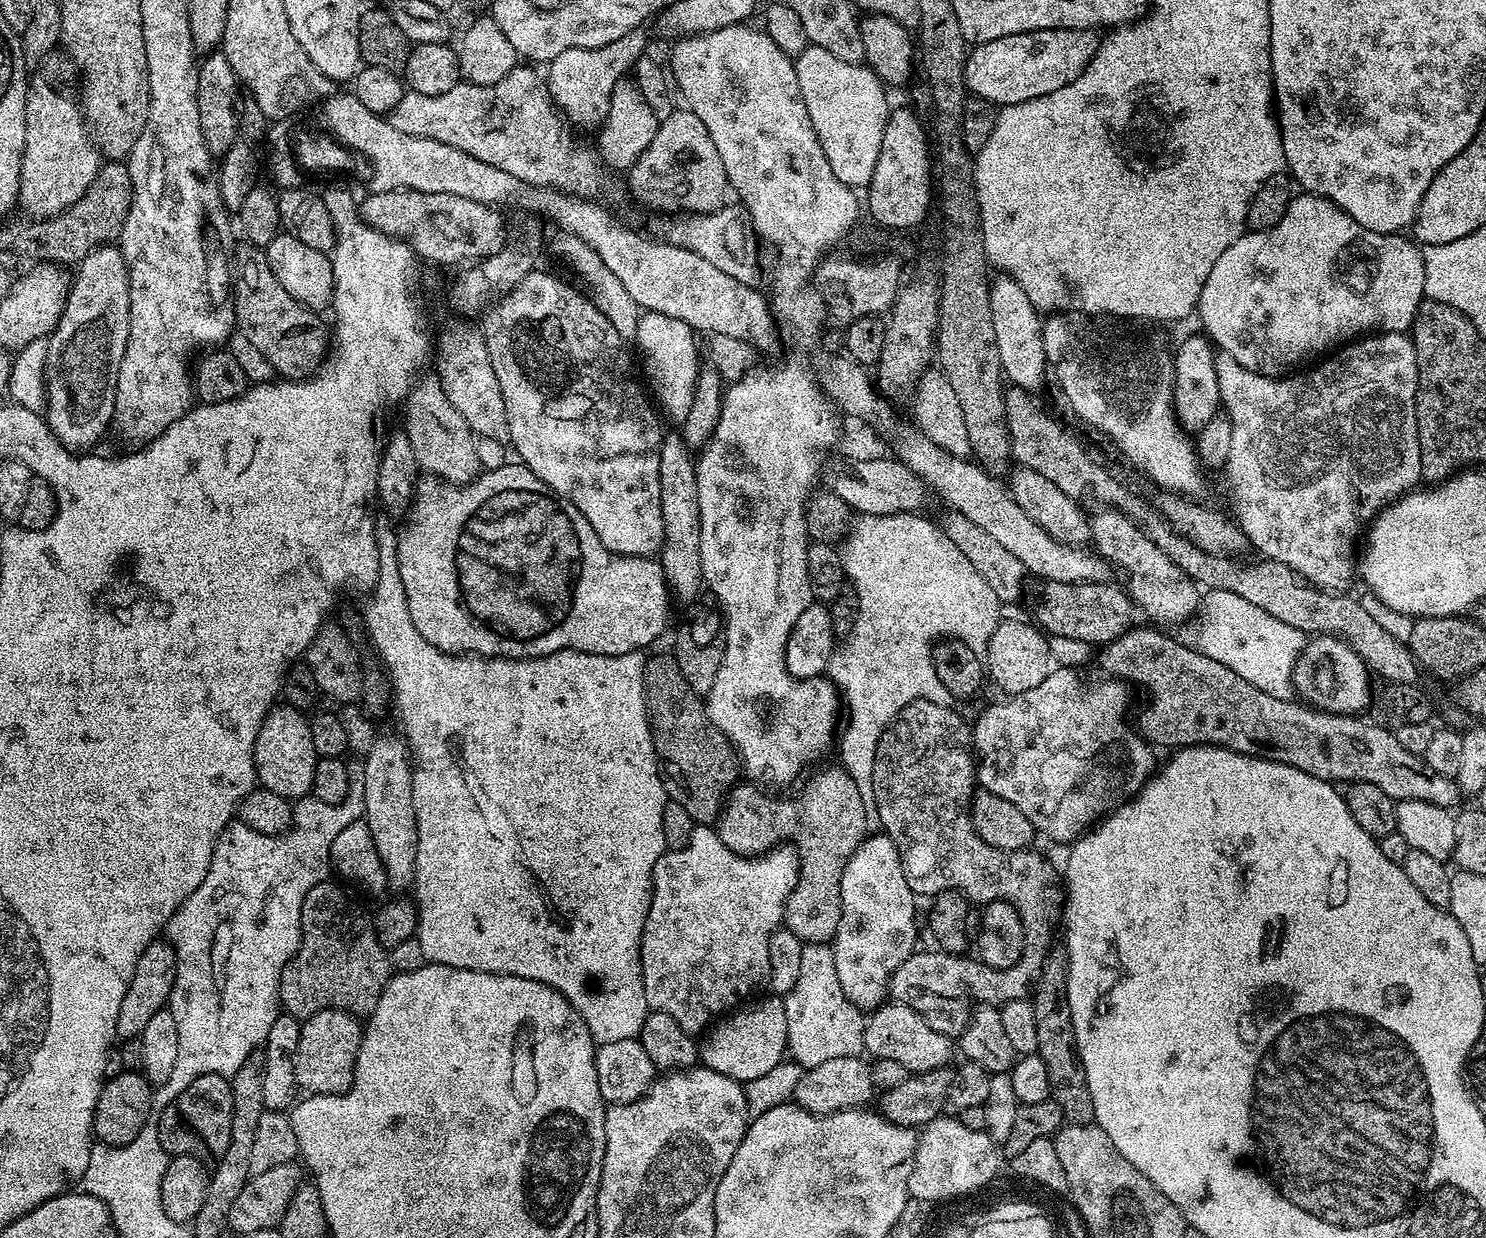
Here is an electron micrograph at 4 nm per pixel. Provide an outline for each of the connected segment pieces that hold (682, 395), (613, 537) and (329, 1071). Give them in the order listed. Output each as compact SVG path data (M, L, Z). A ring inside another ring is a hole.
M644 312L637 322L634 344L645 352L644 372L648 375L649 384L647 387L659 411L676 422L684 421L686 414L690 414L690 406L694 402L696 378L702 371L700 356L696 353L696 339L698 339L697 333L689 324L679 318L672 318L670 314Z
M540 271L529 272L515 288L507 289L499 297L501 300L497 299L491 305L493 308L485 314L484 324L482 323L486 350L490 350L490 366L494 366L494 375L498 377L498 386L502 386L502 398L506 398L508 440L511 447L516 447L516 452L520 455L517 456L519 463L529 468L534 474L538 474L538 478L542 478L542 482L546 482L546 486L550 486L550 490L556 495L563 500L569 500L574 506L578 506L578 510L584 515L586 522L590 522L590 526L594 526L598 538L611 552L617 552L620 556L655 557L664 541L662 502L660 501L660 483L658 482L658 454L662 439L661 417L642 384L642 389L640 389L640 384L636 381L635 374L632 373L632 356L624 349L627 348L626 342L619 336L617 330L614 330L614 326L607 320L606 315L596 309L591 299L583 300L564 281L558 280L548 272Z
M331 1008L307 1017L300 1025L296 1051L297 1085L314 1096L339 1096L348 1089L354 1078L361 1035L361 1021L350 1012Z

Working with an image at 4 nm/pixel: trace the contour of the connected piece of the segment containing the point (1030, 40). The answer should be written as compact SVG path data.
M1051 28L1026 34L994 36L990 42L982 42L969 51L964 63L964 87L975 99L987 100L993 106L1017 104L1030 98L1042 98L1042 94L1054 94L1054 90L1070 86L1070 82L1074 82L1074 78L1090 66L1094 54L1098 54L1101 39L1101 33L1095 28Z

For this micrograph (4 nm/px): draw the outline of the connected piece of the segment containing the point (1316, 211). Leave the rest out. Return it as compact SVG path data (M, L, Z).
M1296 194L1286 206L1286 214L1272 228L1261 232L1245 231L1243 236L1237 238L1234 246L1228 247L1214 262L1214 270L1210 270L1210 278L1206 278L1206 286L1202 286L1202 294L1198 305L1198 317L1200 324L1208 339L1219 351L1230 354L1238 366L1246 366L1246 370L1254 370L1263 376L1283 377L1293 370L1299 369L1307 356L1320 352L1323 348L1335 349L1353 338L1363 337L1365 334L1378 332L1403 332L1411 329L1416 320L1416 312L1424 303L1424 254L1423 251L1407 235L1389 234L1386 232L1375 232L1366 230L1354 222L1334 202L1330 202L1325 196L1314 196L1311 194Z

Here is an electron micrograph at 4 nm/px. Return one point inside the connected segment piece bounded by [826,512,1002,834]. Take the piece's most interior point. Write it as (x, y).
(914, 585)

